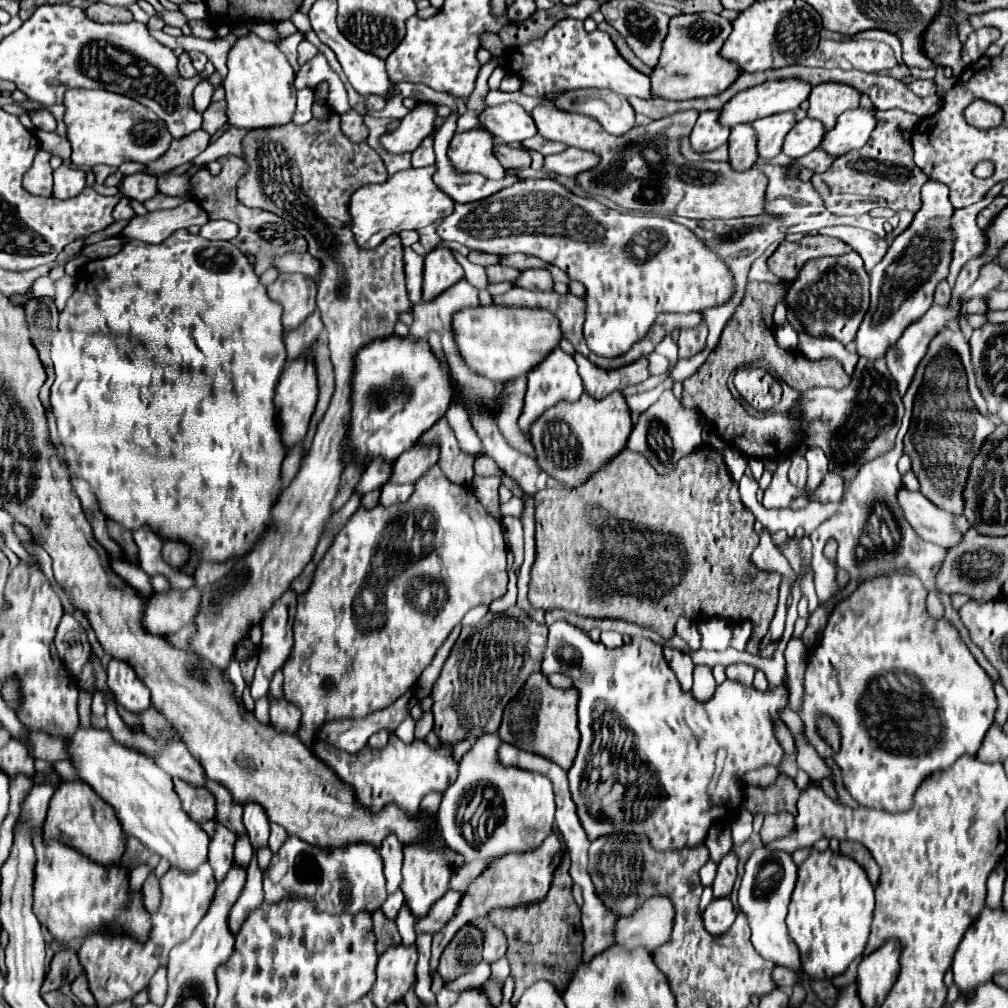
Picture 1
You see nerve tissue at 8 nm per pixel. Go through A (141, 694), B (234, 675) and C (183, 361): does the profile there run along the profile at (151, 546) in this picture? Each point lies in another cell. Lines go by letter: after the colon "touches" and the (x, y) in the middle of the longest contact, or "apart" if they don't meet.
A: apart
B: apart
C: touches (149, 529)

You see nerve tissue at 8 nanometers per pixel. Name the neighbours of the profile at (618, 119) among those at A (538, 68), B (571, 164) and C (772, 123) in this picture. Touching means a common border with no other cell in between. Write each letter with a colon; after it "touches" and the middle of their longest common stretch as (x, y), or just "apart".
A: touches (600, 88)
B: apart
C: apart

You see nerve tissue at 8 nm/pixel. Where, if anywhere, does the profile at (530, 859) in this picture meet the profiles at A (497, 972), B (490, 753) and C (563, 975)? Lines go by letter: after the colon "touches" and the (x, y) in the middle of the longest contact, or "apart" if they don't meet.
A: apart
B: touches (524, 851)
C: touches (523, 904)

